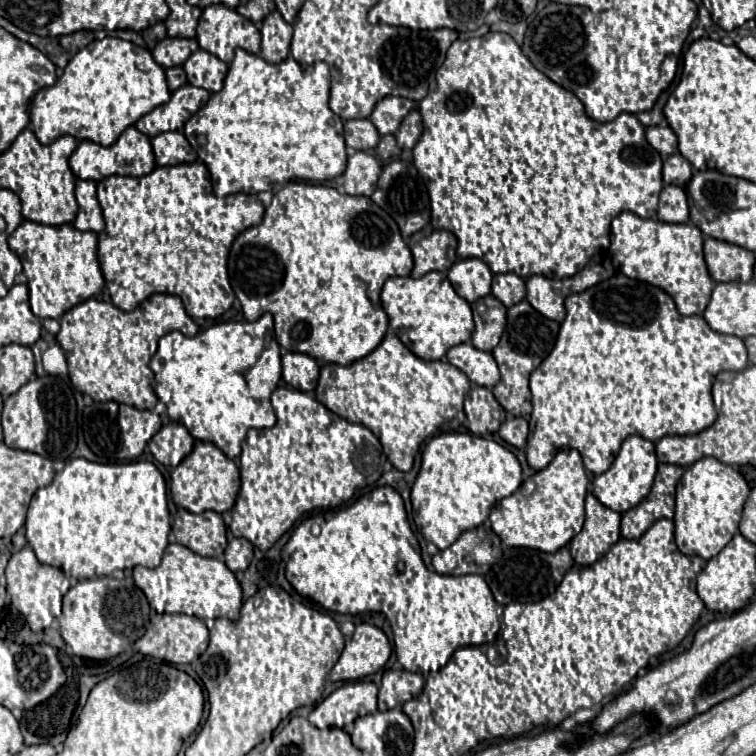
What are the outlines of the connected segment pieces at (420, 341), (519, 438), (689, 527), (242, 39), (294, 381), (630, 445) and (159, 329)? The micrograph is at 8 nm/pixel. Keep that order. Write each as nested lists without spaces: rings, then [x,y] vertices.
[[[428,272],[422,278],[390,278],[382,288],[380,300],[394,334],[422,360],[440,360],[452,346],[468,342],[472,336],[470,304],[456,294],[444,272]]]
[[[508,418],[502,426],[500,426],[500,438],[516,448],[524,448],[526,440],[528,440],[528,422],[526,418]]]
[[[702,458],[694,462],[682,476],[676,488],[676,544],[686,556],[700,556],[710,560],[716,556],[738,532],[742,506],[750,494],[750,486],[740,472],[716,458]]]
[[[222,4],[208,6],[202,12],[196,38],[202,50],[218,56],[222,62],[230,62],[236,48],[244,48],[252,54],[260,50],[258,28],[248,18]]]
[[[286,352],[282,356],[284,380],[302,392],[312,392],[318,384],[318,362],[302,352]]]
[[[628,436],[622,442],[620,452],[618,452],[616,460],[612,462],[612,466],[604,474],[594,478],[594,496],[604,506],[622,514],[646,498],[646,494],[652,488],[654,476],[656,476],[656,466],[658,466],[658,460],[656,460],[654,444],[642,436]]]
[[[152,294],[146,304],[148,308],[138,306],[124,312],[114,304],[90,298],[84,304],[64,312],[60,318],[62,328],[56,340],[66,352],[70,380],[82,394],[88,394],[100,402],[114,400],[138,410],[154,410],[158,402],[154,392],[156,382],[148,364],[156,352],[158,340],[172,330],[180,330],[184,336],[194,336],[198,326],[184,312],[178,296]]]

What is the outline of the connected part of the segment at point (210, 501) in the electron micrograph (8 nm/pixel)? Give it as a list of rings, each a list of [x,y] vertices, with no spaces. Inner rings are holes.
[[[196,442],[192,452],[174,468],[172,472],[172,500],[190,510],[190,512],[204,512],[204,510],[214,510],[214,512],[226,512],[234,506],[236,496],[240,490],[240,472],[234,460],[230,460],[220,448],[216,448],[212,442]]]

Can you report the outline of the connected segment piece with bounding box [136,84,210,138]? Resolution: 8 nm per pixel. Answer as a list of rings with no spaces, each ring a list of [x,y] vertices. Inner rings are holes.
[[[184,84],[182,88],[172,92],[168,104],[162,104],[142,116],[136,122],[136,128],[146,136],[158,136],[160,132],[168,130],[182,130],[184,122],[196,114],[210,98],[210,92],[204,88],[196,88],[192,84]]]

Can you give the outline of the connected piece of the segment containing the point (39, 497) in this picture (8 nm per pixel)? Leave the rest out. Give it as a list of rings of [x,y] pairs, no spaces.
[[[74,458],[58,472],[50,486],[36,490],[28,506],[24,525],[26,546],[32,546],[42,564],[60,568],[68,582],[70,578],[110,576],[114,570],[146,566],[156,568],[168,546],[170,512],[166,502],[166,482],[162,472],[152,462],[126,462],[126,464],[98,464],[86,458]]]

